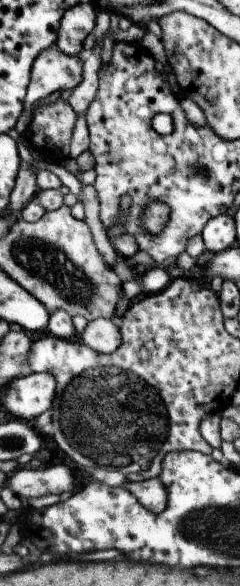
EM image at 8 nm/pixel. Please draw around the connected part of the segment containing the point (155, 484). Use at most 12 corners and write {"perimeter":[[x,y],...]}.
{"perimeter":[[159,477],[126,481],[125,488],[151,513],[164,512],[167,494]]}

